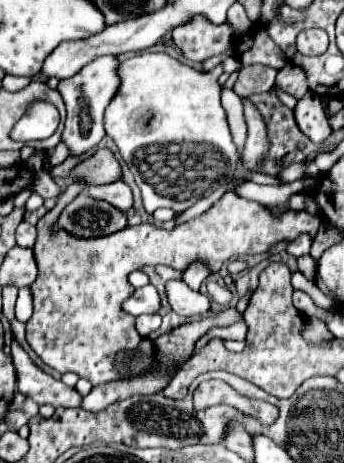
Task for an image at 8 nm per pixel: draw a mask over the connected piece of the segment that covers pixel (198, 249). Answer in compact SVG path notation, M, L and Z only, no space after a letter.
M69 182L67 190L59 196L57 204L53 210L49 210L39 222L37 222L37 242L33 246L35 262L39 266L39 276L31 284L31 294L33 294L33 316L27 324L27 342L33 348L33 352L53 370L65 374L65 372L75 372L81 378L91 380L93 386L121 380L121 378L133 378L143 374L145 370L153 368L153 344L151 340L143 338L135 330L135 318L125 314L121 310L121 302L133 294L133 286L129 284L127 276L133 270L143 268L145 264L171 264L175 270L185 270L191 260L201 258L207 260L213 272L219 272L221 264L239 258L245 254L265 254L271 250L281 240L293 242L293 238L301 234L309 234L313 240L317 236L317 230L321 226L321 218L313 216L309 212L285 212L283 216L275 218L265 210L265 206L257 202L249 202L245 198L239 198L233 192L227 192L219 202L215 202L205 214L191 218L179 226L173 226L173 230L163 230L157 228L155 224L137 224L137 226L127 226L125 230L119 230L109 236L99 236L99 238L75 238L67 232L49 232L51 226L57 222L61 210L79 194L79 190L85 188L85 182Z

